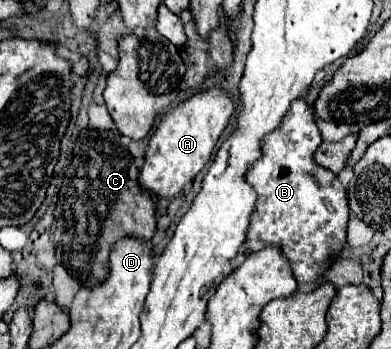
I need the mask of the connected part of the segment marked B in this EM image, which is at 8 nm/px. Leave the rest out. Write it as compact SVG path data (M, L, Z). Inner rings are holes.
M298 98L290 104L290 110L284 114L280 128L266 134L260 142L260 158L252 162L246 170L246 182L256 190L256 208L250 216L250 226L246 234L246 252L256 252L266 246L278 246L282 256L292 268L296 282L316 282L328 270L338 252L346 244L346 226L350 218L350 208L346 204L346 190L340 184L338 176L314 162L314 152L322 144L320 130L312 118L312 110L304 98Z

